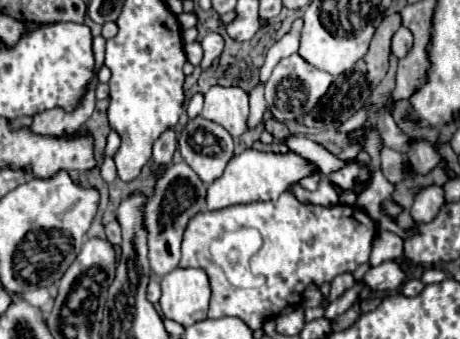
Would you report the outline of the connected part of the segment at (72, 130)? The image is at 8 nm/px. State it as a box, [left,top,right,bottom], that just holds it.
[31,77,97,135]

